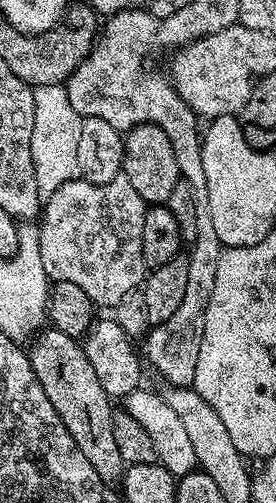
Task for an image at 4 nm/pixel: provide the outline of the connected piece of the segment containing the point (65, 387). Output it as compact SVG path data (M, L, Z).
M47 326L30 341L29 355L33 374L41 390L45 390L45 398L53 402L57 418L65 422L65 430L69 430L73 442L77 442L77 450L89 458L89 466L97 470L104 485L118 485L123 479L125 465L113 438L113 400L105 394L93 366L89 366L82 343L76 337Z

